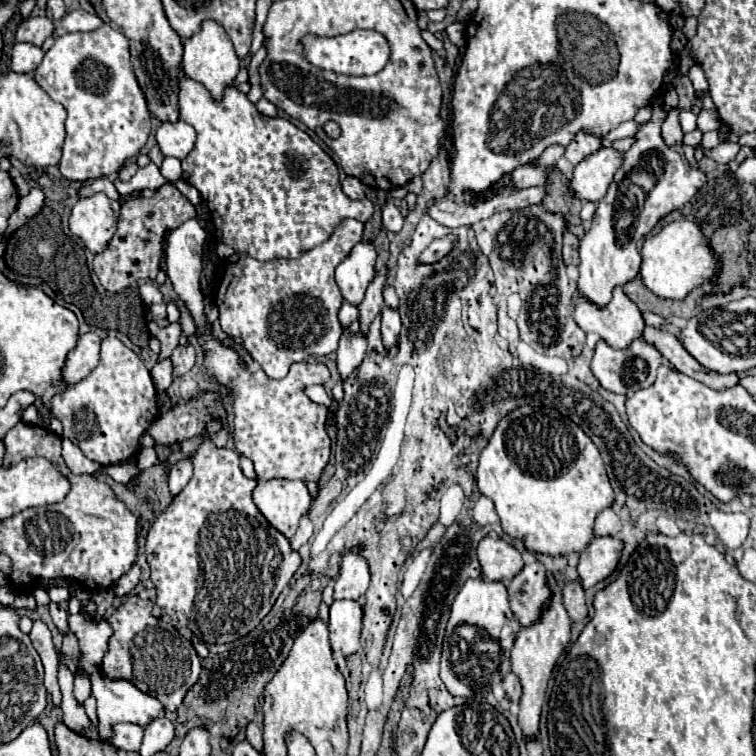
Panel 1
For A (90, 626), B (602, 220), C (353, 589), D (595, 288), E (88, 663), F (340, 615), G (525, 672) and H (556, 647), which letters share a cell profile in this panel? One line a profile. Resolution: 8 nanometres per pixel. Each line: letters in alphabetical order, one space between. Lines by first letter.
A E
B D
C
F
G H

